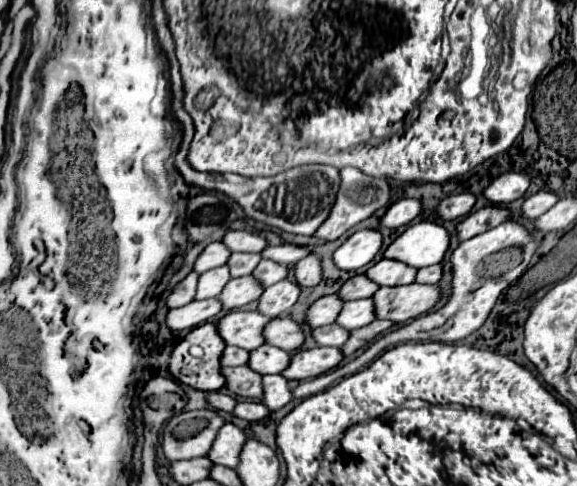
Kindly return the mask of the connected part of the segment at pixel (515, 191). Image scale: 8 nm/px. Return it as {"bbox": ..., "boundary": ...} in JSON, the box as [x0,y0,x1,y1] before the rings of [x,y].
{"bbox":[482,173,530,205],"boundary":[[[504,173],[496,177],[482,195],[490,201],[490,205],[508,205],[526,195],[530,187],[530,177],[524,173]]]}

